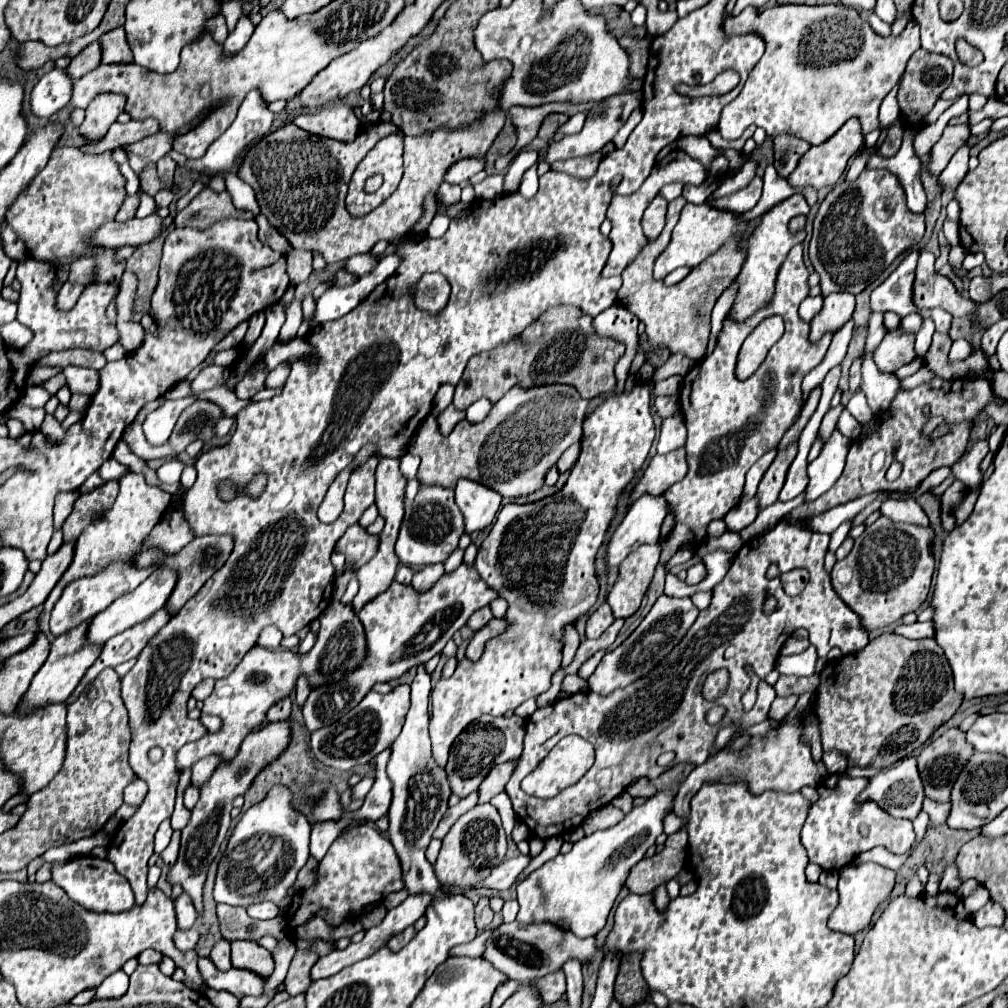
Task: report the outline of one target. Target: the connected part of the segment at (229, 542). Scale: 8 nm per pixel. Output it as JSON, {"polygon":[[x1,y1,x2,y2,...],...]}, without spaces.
{"polygon":[[200,536,200,538,194,538,188,546,184,546,176,556,170,556,170,558,164,558,162,560,162,566,168,566,172,564,172,568,176,568,176,572,180,572,180,580,172,592,172,596,168,598,168,608,172,612,178,612,204,584,206,580,218,570,224,566,224,562,228,560,228,556,232,554,232,548,234,548,234,540,232,536]]}

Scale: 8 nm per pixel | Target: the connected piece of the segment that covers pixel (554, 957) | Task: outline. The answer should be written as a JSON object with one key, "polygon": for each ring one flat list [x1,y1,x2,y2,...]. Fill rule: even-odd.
{"polygon":[[542,922,542,924,500,924,492,932,492,940,486,942,484,958,494,964,494,968,500,968,508,978,516,982,530,982,534,978,542,978,550,972,558,972,560,964,568,960,568,956,580,958,580,962,590,960,596,954,596,942,594,938,576,938,572,932,556,932,554,924]]}

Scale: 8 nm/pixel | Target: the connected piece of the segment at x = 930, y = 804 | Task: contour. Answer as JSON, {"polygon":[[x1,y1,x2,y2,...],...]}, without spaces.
{"polygon":[[924,798,922,810,928,812,928,816,934,824,944,824,948,818,948,812,950,812,950,802,938,802,938,800]]}

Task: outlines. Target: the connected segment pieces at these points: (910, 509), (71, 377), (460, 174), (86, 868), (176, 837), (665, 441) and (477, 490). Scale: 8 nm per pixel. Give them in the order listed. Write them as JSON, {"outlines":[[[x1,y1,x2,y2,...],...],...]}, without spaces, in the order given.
{"outlines":[[[886,500,880,506,880,514,890,518,892,522,912,522,912,524,920,524,920,526,928,526,928,516,924,514,924,510,920,508,920,504,916,500]],[[68,366,68,368,64,368,64,376,68,380,70,392,94,396,96,390,98,390,98,386,100,386,100,374,96,370]],[[464,158,448,168,448,172,444,174,444,182,466,184,468,178,480,170,484,170,484,158]],[[84,856,68,862,58,862,52,868,52,882,56,882,74,902,78,902,82,908,92,912,118,914,134,906,134,894,128,880,124,880,124,876,120,876,112,868,112,864,108,864,108,860,102,860,102,858]],[[174,832,174,834,172,834,172,840,170,840,170,844,168,844,168,848,160,854,166,866,175,864,176,856,178,856,178,846,180,846,180,832]],[[680,416,664,418,660,428,660,440,658,440,658,454,668,454,672,450,678,450,686,444,686,428,684,420]],[[458,480,456,504,466,520,466,534,484,530,496,516,502,496,474,480]]]}

